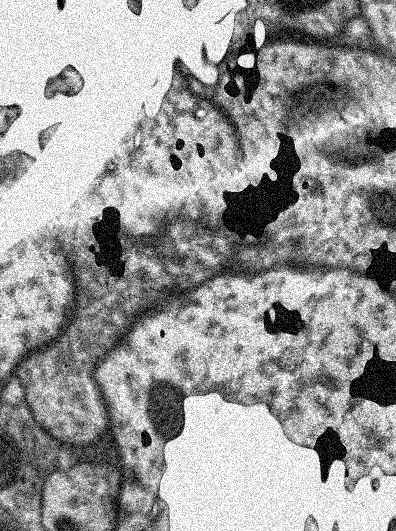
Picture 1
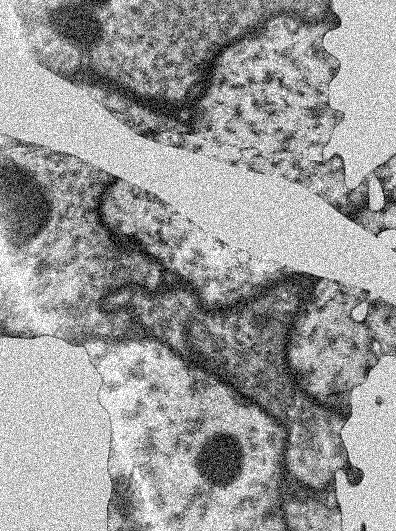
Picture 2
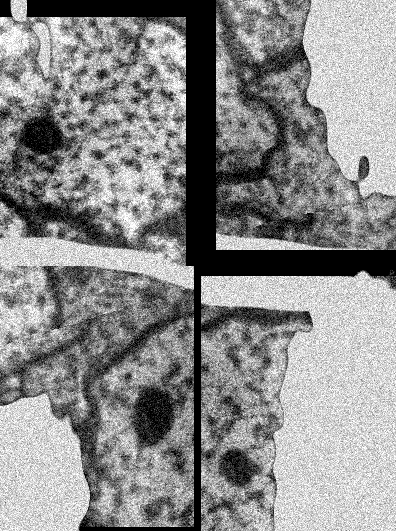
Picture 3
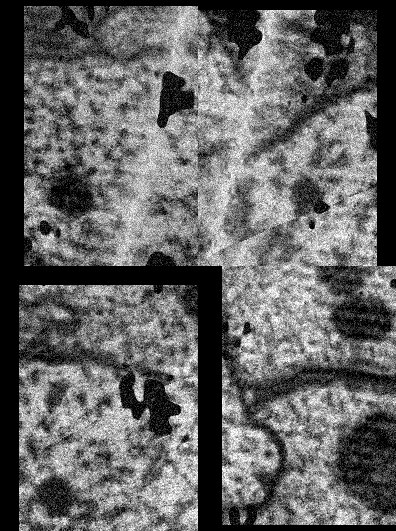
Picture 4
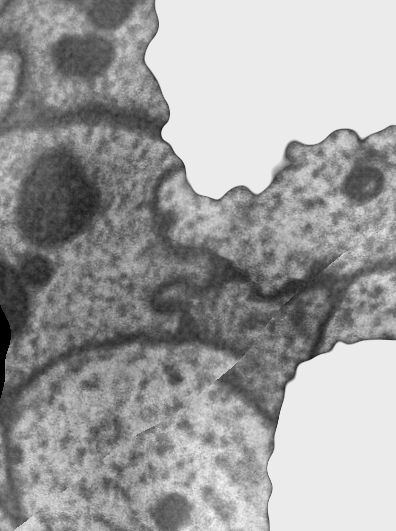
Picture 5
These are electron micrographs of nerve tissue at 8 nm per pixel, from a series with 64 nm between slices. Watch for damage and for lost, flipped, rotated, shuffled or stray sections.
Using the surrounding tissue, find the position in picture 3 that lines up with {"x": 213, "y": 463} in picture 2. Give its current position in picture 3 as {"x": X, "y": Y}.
{"x": 160, "y": 417}

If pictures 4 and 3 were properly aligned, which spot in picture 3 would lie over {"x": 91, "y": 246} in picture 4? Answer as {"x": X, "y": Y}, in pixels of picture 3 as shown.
{"x": 65, "y": 187}

